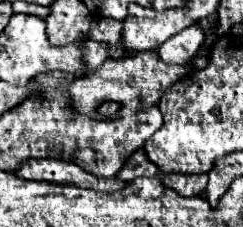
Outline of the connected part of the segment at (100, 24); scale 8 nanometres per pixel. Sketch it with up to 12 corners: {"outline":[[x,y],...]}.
{"outline":[[92,19],[88,37],[106,41],[112,57],[128,53],[118,43],[122,23],[118,19]]}

